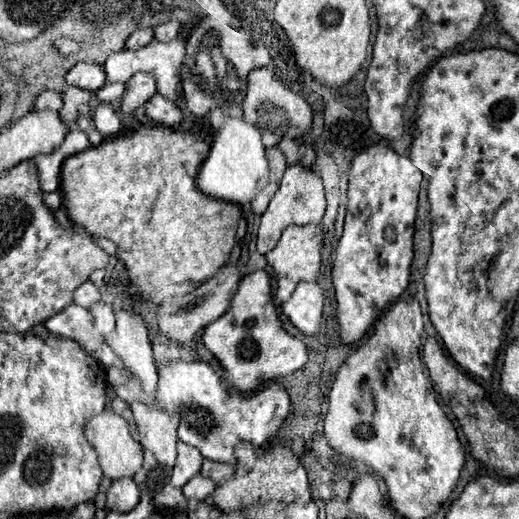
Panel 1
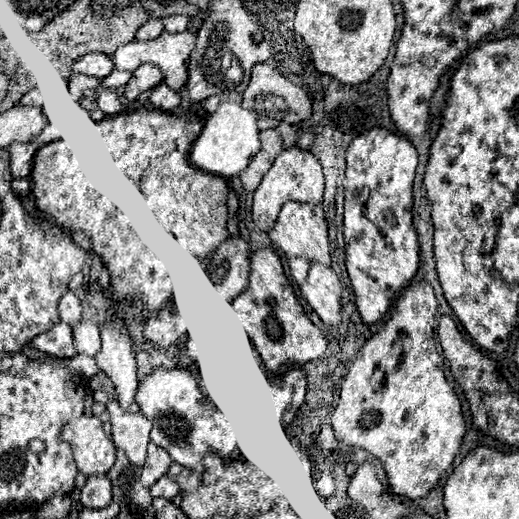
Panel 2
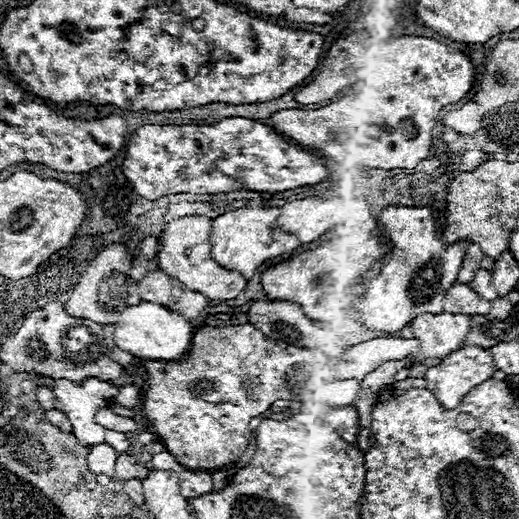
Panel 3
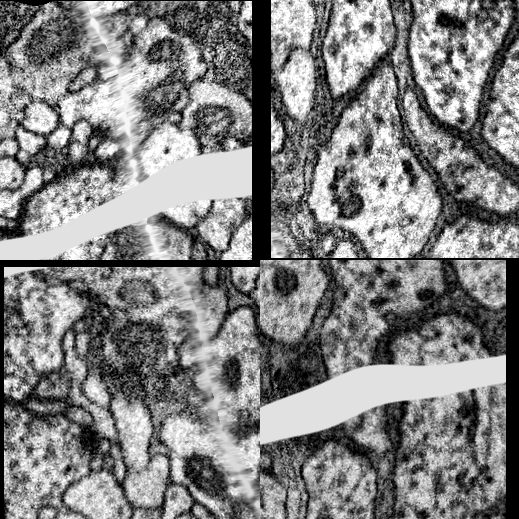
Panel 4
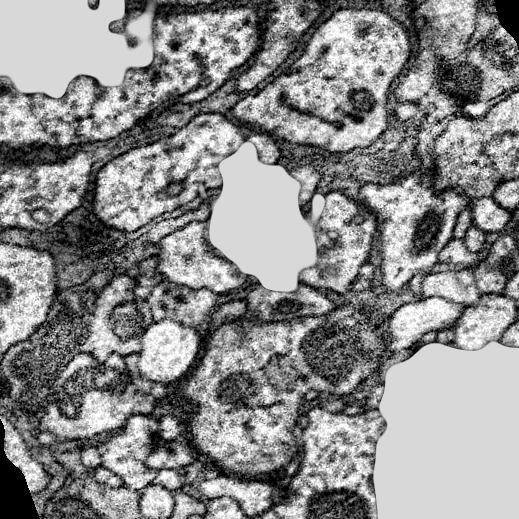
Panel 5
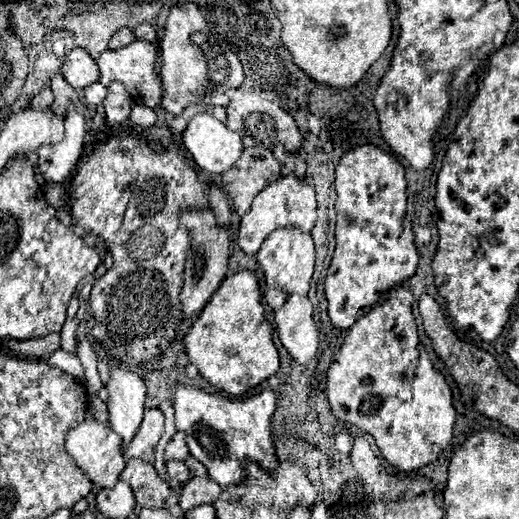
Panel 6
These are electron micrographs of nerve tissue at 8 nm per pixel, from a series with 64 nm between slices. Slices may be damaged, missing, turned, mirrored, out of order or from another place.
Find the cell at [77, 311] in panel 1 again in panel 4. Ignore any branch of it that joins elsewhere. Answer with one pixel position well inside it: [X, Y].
[50, 389]

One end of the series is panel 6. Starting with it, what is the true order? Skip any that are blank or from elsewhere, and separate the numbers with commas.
6, 5, 4, 3, 2, 1

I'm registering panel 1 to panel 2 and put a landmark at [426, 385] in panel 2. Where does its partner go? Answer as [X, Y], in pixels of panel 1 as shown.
[418, 405]

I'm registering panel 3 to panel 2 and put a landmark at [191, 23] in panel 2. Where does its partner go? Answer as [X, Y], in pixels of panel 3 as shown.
[43, 383]

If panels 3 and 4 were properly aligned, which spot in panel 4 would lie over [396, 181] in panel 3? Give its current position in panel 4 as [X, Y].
[296, 189]

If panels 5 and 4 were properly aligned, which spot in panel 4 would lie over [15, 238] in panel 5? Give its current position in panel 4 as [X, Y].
[323, 307]

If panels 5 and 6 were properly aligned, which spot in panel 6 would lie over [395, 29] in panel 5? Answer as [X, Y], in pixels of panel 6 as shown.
[417, 466]

